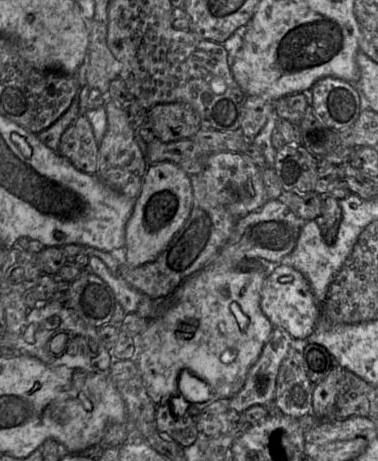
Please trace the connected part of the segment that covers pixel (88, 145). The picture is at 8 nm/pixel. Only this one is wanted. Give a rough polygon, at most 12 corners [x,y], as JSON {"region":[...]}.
{"region":[[87,117],[63,132],[58,152],[96,174],[98,144]]}

